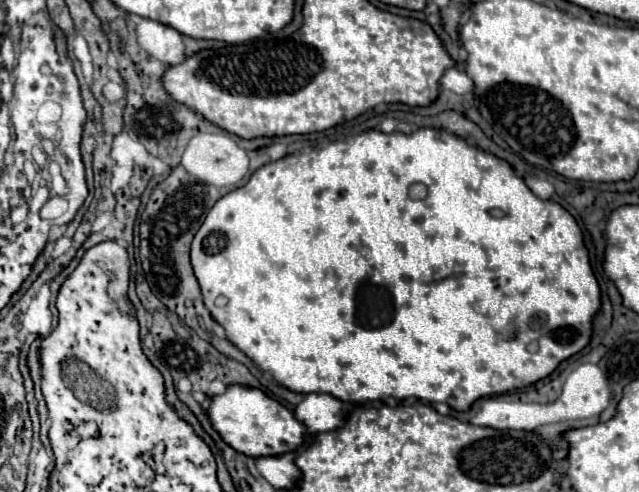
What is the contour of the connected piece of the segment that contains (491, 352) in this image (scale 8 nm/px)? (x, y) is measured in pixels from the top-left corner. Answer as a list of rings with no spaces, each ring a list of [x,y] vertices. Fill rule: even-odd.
[[[429,127],[413,133],[383,133],[373,129],[331,143],[325,149],[289,155],[259,167],[247,185],[221,197],[207,213],[191,245],[191,263],[201,285],[205,307],[225,329],[233,345],[287,389],[297,393],[329,393],[351,405],[385,401],[389,397],[417,397],[429,403],[449,403],[455,411],[469,411],[481,397],[501,395],[537,383],[551,375],[561,361],[585,349],[593,337],[593,317],[601,309],[601,289],[591,271],[589,251],[575,217],[559,203],[543,201],[533,195],[507,161],[467,145],[449,131]],[[411,183],[427,185],[427,199],[411,199]],[[495,211],[503,211],[505,217],[495,217]],[[219,295],[229,299],[225,307],[215,307],[215,297]],[[531,343],[537,343],[535,351],[529,351]]]

